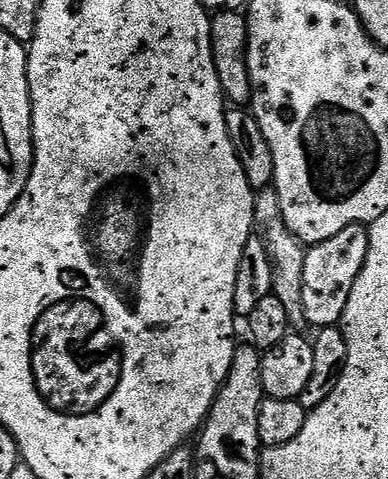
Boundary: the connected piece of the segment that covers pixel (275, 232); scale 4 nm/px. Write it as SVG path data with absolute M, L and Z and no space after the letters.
M274 186L264 187L256 194L253 221L255 222L254 234L262 238L265 249L269 253L271 294L277 297L277 301L281 301L292 328L302 328L299 326L307 323L305 305L301 301L301 289L305 283L307 247L293 234L289 225L285 225L285 217L281 213L281 201L277 197Z

